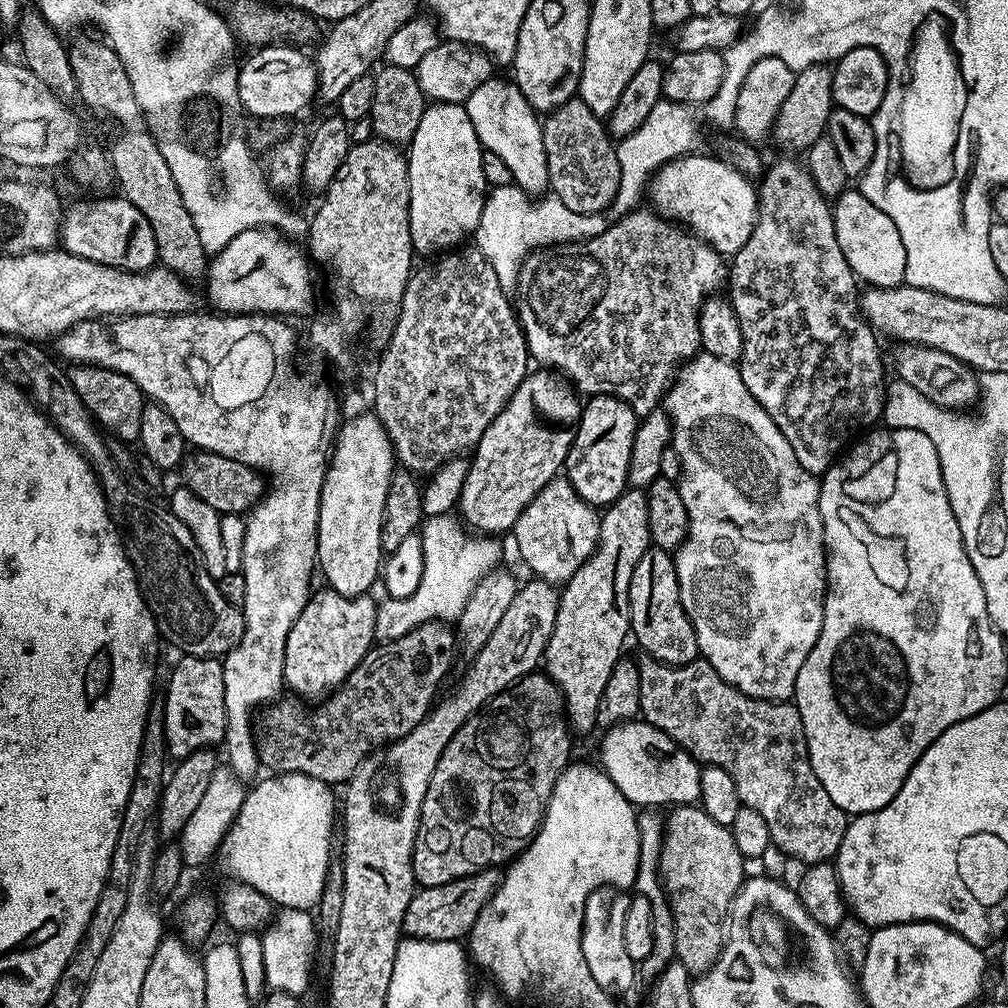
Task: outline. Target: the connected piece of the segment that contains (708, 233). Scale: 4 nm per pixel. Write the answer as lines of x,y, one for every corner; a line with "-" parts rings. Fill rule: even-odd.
689,154
678,160
669,160
656,171
646,189
647,195
652,195
651,207
669,221
679,222
683,227
695,232
714,251
720,253
721,257
734,257
738,250
742,250
742,246
746,246
746,238
750,238
756,225
756,212
760,209
757,185
749,177
734,170
734,166
715,155
696,155
700,154

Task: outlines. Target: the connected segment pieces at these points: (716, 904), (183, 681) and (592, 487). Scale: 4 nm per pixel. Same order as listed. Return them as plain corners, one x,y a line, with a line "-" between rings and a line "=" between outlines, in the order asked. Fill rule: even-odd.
676,806
671,809
672,813
667,813
664,821
664,841
662,842
662,854
660,855
660,883
664,885
664,895
668,898
668,905
672,911
674,918
674,934
676,935
676,960
682,966
686,966
686,970
693,976
698,977
704,975
716,959
720,957
720,951
724,949
724,942
726,939
726,917
728,909
731,908
734,898
738,894
738,890
744,885
746,873
746,861
744,855
738,850
738,846
734,846
734,838
732,837
732,830
729,825
719,824
714,822
714,818
710,818
705,814
703,808
699,806
=
184,654
179,658
164,696
164,733
172,758
183,758
203,748
215,749
224,739
224,727
228,721
223,663
211,656
=
594,396
583,405
576,437
564,460
566,478
582,499
593,506
614,503
629,487
630,450
634,450
636,411
617,396

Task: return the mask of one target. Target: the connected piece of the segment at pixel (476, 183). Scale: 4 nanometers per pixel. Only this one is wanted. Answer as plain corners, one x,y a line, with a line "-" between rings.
432,102
425,107
422,122
418,122
418,130
414,130
412,143
406,148
410,174
410,238
413,249
424,258
447,253
475,233
486,199
484,151
464,104

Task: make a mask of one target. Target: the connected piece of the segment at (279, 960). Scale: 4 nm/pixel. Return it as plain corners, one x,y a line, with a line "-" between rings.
280,908
261,935
265,955
267,989
303,997
310,984
314,950
318,942
318,924
311,911
303,908

